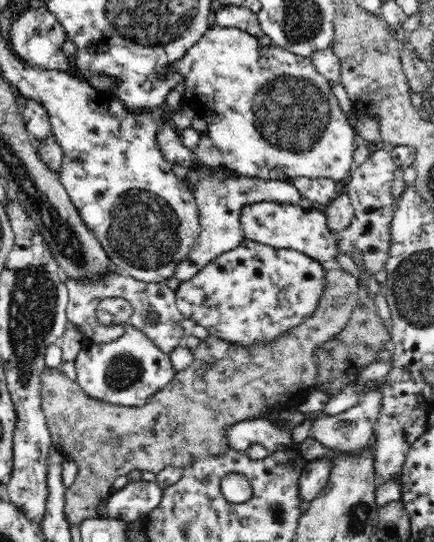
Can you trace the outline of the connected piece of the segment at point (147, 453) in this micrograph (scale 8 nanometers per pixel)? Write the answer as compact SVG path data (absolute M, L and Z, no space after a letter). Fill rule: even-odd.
M337 266L326 267L327 287L323 291L318 310L290 334L266 345L243 347L222 339L207 336L195 347L192 365L174 375L174 381L159 391L143 407L125 407L99 402L81 390L75 379L65 376L60 369L47 367L39 373L40 406L48 425L51 441L61 446L63 457L73 459L78 471L75 481L65 491L65 517L70 524L98 517L96 507L107 497L117 477L127 476L133 469L159 473L165 467L183 468L199 456L216 454L230 447L225 429L249 419L261 418L265 409L289 410L297 407L317 384L315 349L344 333L352 310L362 295L358 280Z

